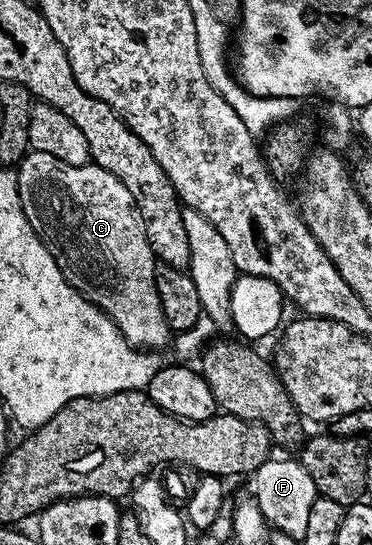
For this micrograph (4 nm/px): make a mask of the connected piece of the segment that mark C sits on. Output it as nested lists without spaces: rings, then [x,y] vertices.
[[[33,150],[27,152],[21,164],[17,165],[16,175],[18,177],[18,193],[20,194],[22,209],[32,226],[32,230],[45,242],[47,250],[54,255],[54,261],[60,266],[64,278],[74,289],[81,292],[82,297],[90,301],[91,304],[97,306],[121,330],[126,341],[133,344],[134,347],[143,350],[158,350],[154,348],[164,347],[169,340],[171,343],[172,329],[164,318],[164,310],[160,306],[160,294],[156,290],[156,278],[154,277],[156,257],[146,237],[146,225],[142,222],[142,213],[138,205],[134,203],[134,196],[128,190],[128,186],[124,186],[120,182],[120,178],[116,178],[111,172],[101,168],[99,164],[91,162],[84,166],[68,166],[68,162],[60,162],[60,158],[52,158],[52,154],[44,154]]]

